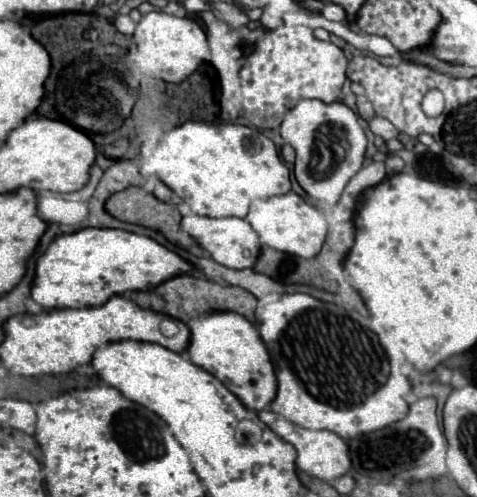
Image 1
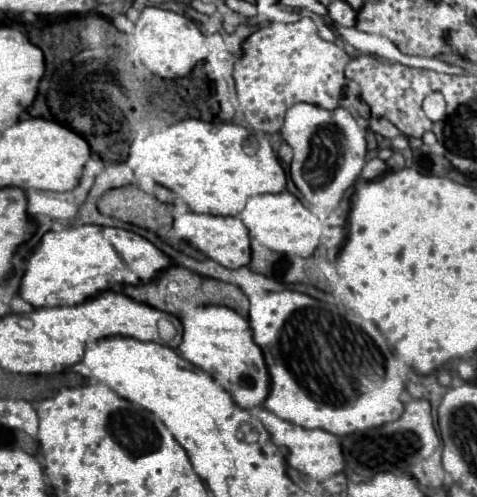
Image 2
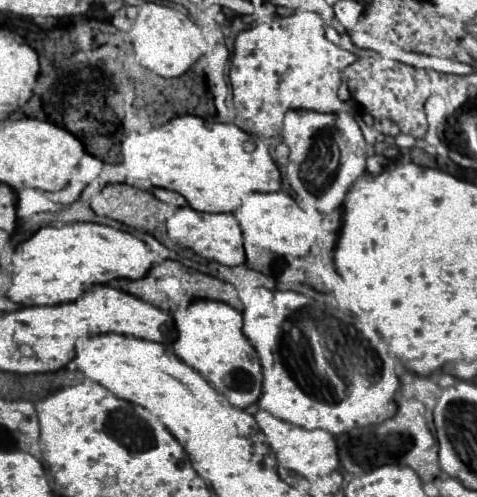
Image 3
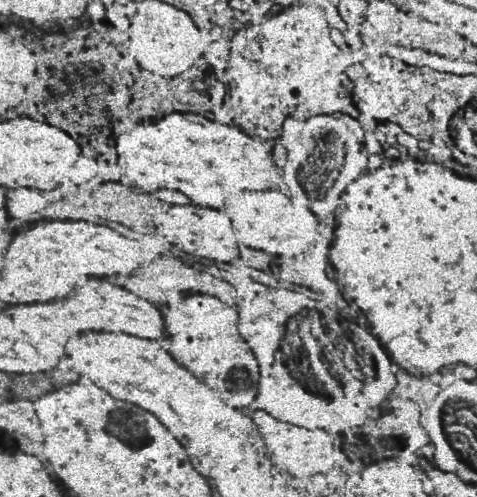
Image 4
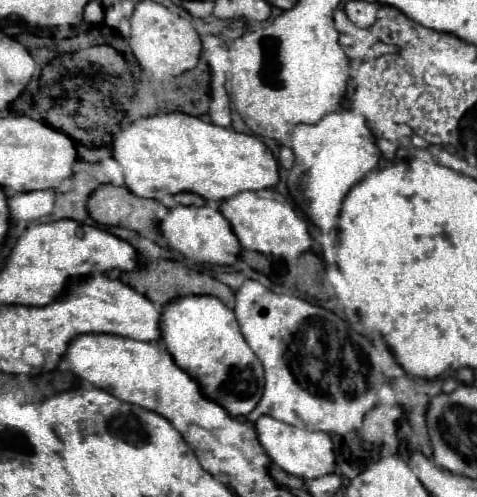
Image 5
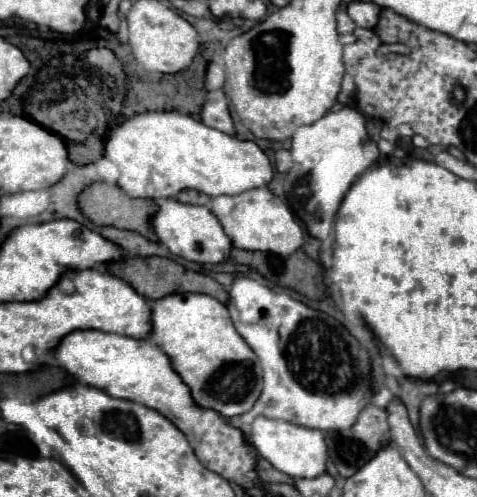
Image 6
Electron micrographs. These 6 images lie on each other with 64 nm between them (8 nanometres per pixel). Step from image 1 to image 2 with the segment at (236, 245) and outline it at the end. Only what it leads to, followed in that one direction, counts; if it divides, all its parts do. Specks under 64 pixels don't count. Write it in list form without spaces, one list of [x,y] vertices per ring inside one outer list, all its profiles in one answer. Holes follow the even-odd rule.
[[[186,212],[174,218],[172,234],[180,240],[190,242],[196,250],[206,254],[208,258],[216,260],[226,268],[240,268],[248,266],[250,262],[250,236],[246,226],[238,216],[210,216],[210,214],[194,214]]]

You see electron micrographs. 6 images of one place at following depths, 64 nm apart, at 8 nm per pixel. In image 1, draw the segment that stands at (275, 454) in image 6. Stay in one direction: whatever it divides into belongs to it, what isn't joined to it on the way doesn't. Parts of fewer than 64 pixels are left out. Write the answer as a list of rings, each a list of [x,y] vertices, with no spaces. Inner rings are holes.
[[[264,408],[258,412],[260,420],[272,428],[272,432],[276,432],[284,442],[292,444],[296,448],[296,468],[306,472],[308,476],[314,476],[314,478],[320,478],[320,480],[334,480],[334,478],[340,478],[344,476],[348,470],[350,470],[350,456],[348,456],[348,446],[346,442],[334,434],[334,432],[328,432],[328,430],[306,430],[306,428],[300,428],[288,420],[284,420],[282,416],[276,416],[272,410]]]

